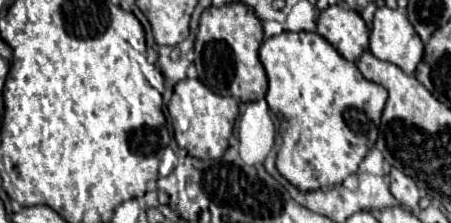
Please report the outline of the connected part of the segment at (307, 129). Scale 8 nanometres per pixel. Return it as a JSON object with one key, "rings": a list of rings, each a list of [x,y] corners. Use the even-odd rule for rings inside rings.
{"rings":[[[282,32],[266,38],[260,46],[260,60],[268,74],[266,102],[280,122],[282,146],[276,156],[278,172],[302,192],[320,186],[336,186],[342,184],[346,176],[356,174],[362,158],[378,136],[378,124],[388,92],[380,84],[364,80],[356,64],[344,60],[344,56],[316,32]]]}

